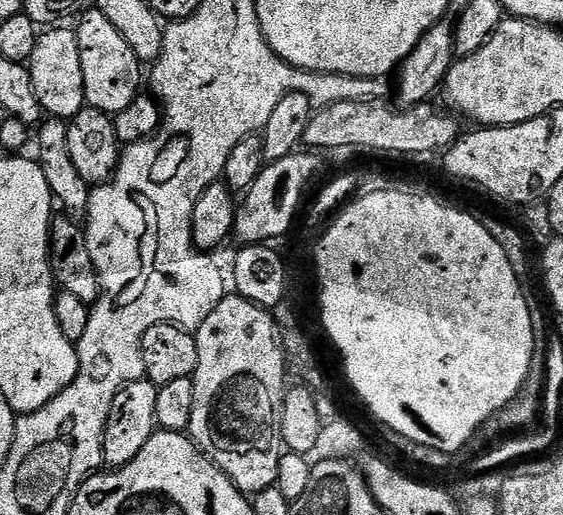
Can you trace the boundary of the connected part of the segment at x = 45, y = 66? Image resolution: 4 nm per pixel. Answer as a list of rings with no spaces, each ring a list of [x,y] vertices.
[[[56,26],[43,31],[28,63],[30,83],[36,92],[37,102],[49,117],[63,120],[74,118],[85,109],[83,69],[80,66],[79,40],[75,29]]]

